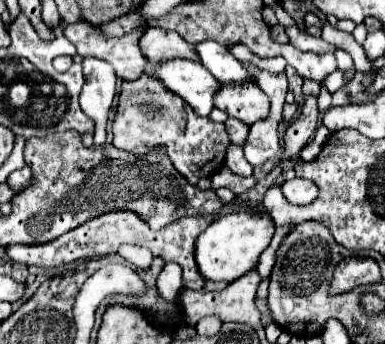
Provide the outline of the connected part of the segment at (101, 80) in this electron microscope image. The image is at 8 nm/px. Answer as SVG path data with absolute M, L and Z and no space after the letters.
M86 57L82 67L84 87L80 91L80 107L96 123L94 145L102 145L106 143L106 121L116 91L116 71L110 63L92 57Z

